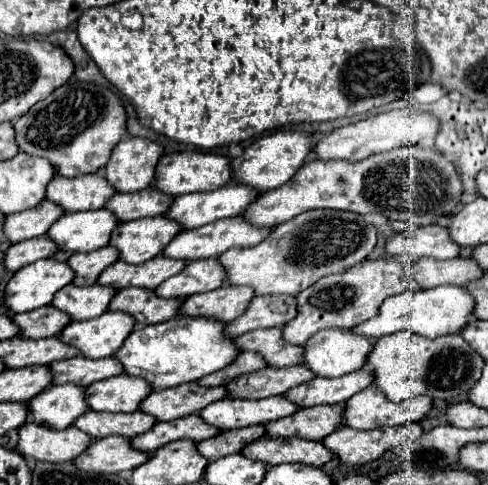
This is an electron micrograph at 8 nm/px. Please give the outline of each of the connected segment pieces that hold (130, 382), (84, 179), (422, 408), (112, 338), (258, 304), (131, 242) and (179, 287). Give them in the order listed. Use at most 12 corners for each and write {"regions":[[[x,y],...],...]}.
{"regions":[[[118,375],[86,389],[94,411],[134,413],[152,385]],[[102,173],[56,177],[46,199],[66,211],[102,209],[116,189]],[[376,385],[346,401],[344,425],[376,429],[422,421],[432,397],[392,403]],[[108,311],[72,321],[60,339],[80,355],[112,357],[134,317]],[[256,297],[248,311],[228,323],[240,337],[258,327],[284,327],[296,317],[296,297]],[[164,215],[116,227],[110,245],[138,265],[158,257],[182,229]],[[216,257],[190,261],[158,285],[160,297],[190,297],[224,285]]]}

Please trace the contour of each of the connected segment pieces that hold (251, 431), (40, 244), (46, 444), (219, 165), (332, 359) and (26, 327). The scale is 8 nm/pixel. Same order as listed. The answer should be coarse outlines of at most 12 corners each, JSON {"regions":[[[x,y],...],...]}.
{"regions":[[[264,425],[222,431],[200,441],[208,461],[240,453],[266,435]],[[48,237],[14,243],[4,259],[8,271],[18,271],[38,259],[56,255]],[[26,423],[16,449],[48,463],[76,459],[92,437]],[[164,155],[154,187],[168,195],[214,191],[232,179],[230,157]],[[322,329],[304,345],[304,365],[340,377],[364,367],[372,339]],[[52,305],[14,315],[26,339],[58,335],[70,315]]]}

